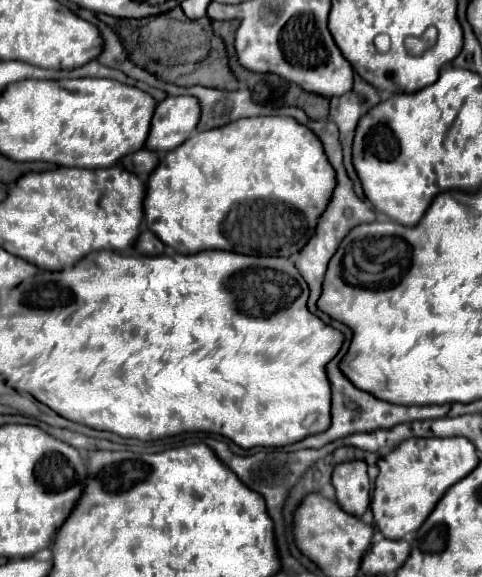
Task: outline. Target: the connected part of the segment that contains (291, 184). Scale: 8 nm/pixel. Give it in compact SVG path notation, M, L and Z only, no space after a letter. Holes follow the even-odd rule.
M288 116L240 118L208 132L194 132L180 148L168 152L146 182L144 212L148 228L180 254L230 250L238 254L256 252L262 256L294 258L314 236L334 188L336 170L324 154L320 138L308 126ZM214 220L220 220L218 230Z

